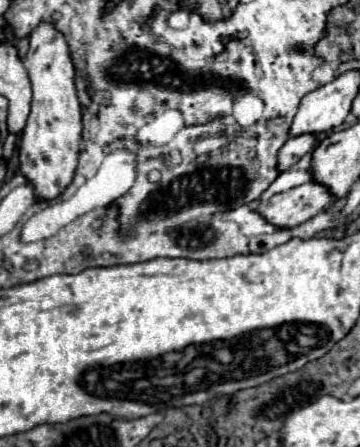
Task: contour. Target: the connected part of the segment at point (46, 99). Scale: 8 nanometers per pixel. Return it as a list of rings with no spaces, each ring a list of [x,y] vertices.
[[[49,22],[31,32],[25,68],[33,86],[33,102],[21,134],[19,162],[25,178],[35,186],[35,196],[51,200],[61,194],[59,184],[71,184],[81,150],[81,106],[75,90],[75,68],[63,34]]]

